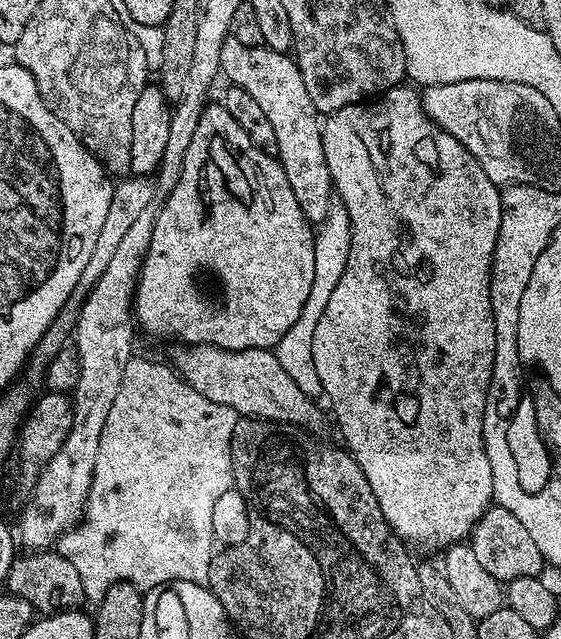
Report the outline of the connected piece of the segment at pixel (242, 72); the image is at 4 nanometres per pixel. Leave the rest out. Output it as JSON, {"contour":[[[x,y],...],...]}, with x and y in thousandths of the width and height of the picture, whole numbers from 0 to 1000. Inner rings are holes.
{"contour":[[[406,58],[394,77],[392,103],[394,121],[403,121],[408,133],[435,138],[463,161],[492,205],[492,246],[503,255],[506,275],[513,275],[513,288],[520,288],[535,329],[554,351],[572,351],[588,336],[595,280],[578,250],[570,180],[556,156],[549,156],[549,138],[542,138],[542,119],[535,119],[529,95],[501,78],[428,69],[428,63]]]}

